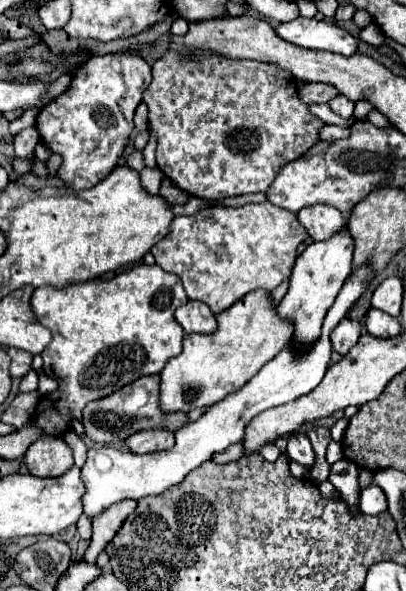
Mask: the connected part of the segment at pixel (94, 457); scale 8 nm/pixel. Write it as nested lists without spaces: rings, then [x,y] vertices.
[[[362,265],[352,271],[348,281],[344,283],[334,305],[329,309],[324,319],[321,335],[318,341],[314,341],[306,351],[302,351],[294,359],[294,367],[290,367],[290,345],[284,347],[272,361],[268,361],[258,375],[254,375],[238,393],[228,395],[220,403],[214,403],[208,407],[208,411],[190,427],[176,433],[176,445],[166,451],[150,453],[150,455],[132,455],[118,451],[114,447],[92,447],[88,449],[86,465],[82,467],[82,479],[86,483],[86,495],[82,497],[84,513],[90,517],[96,517],[100,511],[110,507],[112,503],[118,503],[122,499],[142,499],[148,495],[158,495],[172,485],[180,483],[192,469],[200,467],[202,463],[210,461],[212,455],[222,453],[226,447],[242,441],[246,425],[262,411],[270,407],[278,407],[284,403],[290,403],[298,399],[300,395],[306,395],[312,391],[328,371],[330,355],[332,355],[332,343],[330,333],[332,329],[346,316],[350,306],[364,295],[364,291],[374,281],[376,273],[374,267]]]

